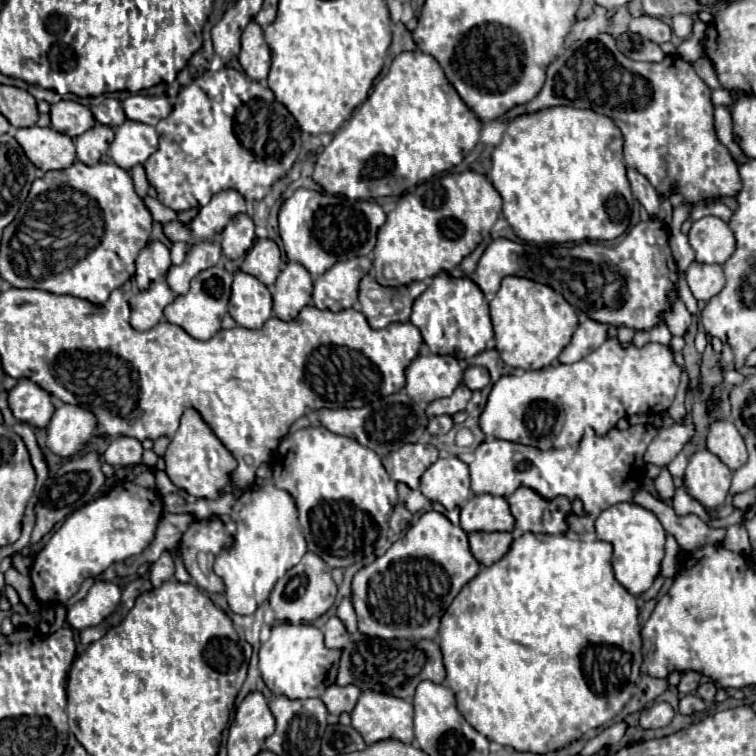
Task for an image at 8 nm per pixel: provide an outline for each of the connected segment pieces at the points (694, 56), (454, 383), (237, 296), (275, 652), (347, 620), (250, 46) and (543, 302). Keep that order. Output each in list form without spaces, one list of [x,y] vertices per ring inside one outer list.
[[[692,15],[694,19],[694,27],[692,27],[692,39],[684,41],[677,49],[677,54],[688,63],[694,63],[704,56],[704,48],[702,45],[702,37],[704,37],[704,29],[706,23],[702,23],[698,19],[698,15]]]
[[[416,357],[406,369],[406,391],[414,401],[434,401],[450,397],[462,383],[464,369],[456,357]]]
[[[234,273],[228,311],[232,319],[246,329],[260,329],[272,317],[270,291],[248,273]]]
[[[280,623],[272,627],[272,635],[258,651],[258,669],[266,687],[274,695],[284,695],[294,699],[322,697],[326,687],[336,681],[340,651],[328,649],[324,645],[324,635],[314,625],[292,625]]]
[[[348,597],[342,599],[342,603],[338,605],[336,617],[346,625],[346,631],[348,631],[350,635],[356,633],[356,613],[354,613],[354,607],[352,607],[352,603],[350,603]]]
[[[250,21],[250,25],[242,33],[242,51],[240,51],[240,65],[244,73],[254,79],[262,81],[270,73],[270,49],[264,40],[262,27],[256,21]]]
[[[504,277],[502,287],[490,301],[496,351],[502,361],[514,369],[544,369],[570,343],[578,317],[572,305],[554,289],[524,277]]]

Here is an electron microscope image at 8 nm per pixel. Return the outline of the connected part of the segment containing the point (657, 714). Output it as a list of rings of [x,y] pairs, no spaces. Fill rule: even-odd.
[[[654,703],[640,713],[640,727],[644,729],[658,729],[670,725],[674,719],[674,709],[668,703]]]

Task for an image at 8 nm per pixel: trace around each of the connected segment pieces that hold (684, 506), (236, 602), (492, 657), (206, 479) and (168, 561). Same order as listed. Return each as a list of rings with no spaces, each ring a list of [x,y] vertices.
[[[680,487],[680,489],[676,489],[676,493],[674,493],[674,497],[672,497],[672,507],[674,507],[674,511],[678,513],[678,515],[688,515],[688,513],[696,513],[696,515],[708,515],[708,511],[696,501],[696,499],[692,499],[688,493],[686,493],[686,489],[684,487]]]
[[[272,483],[252,485],[232,507],[232,521],[238,525],[230,547],[226,547],[214,563],[214,573],[226,585],[228,607],[238,615],[252,615],[264,601],[268,601],[276,581],[306,553],[306,541],[298,527],[298,513],[294,499],[274,487]]]
[[[522,533],[520,537],[514,539],[510,551],[498,563],[484,567],[472,581],[466,583],[466,587],[462,587],[462,591],[458,593],[458,597],[452,601],[452,605],[446,609],[442,617],[438,639],[444,655],[444,667],[446,667],[444,685],[454,691],[458,711],[470,725],[474,725],[474,729],[478,729],[478,733],[482,733],[490,741],[508,745],[516,751],[544,755],[550,751],[560,751],[566,745],[578,741],[584,733],[612,721],[624,709],[624,705],[632,697],[632,689],[636,687],[636,681],[640,679],[642,635],[638,623],[636,597],[616,581],[610,559],[612,559],[612,545],[600,539],[578,539],[578,537],[568,537],[566,533],[558,533],[558,535]]]
[[[186,409],[180,427],[176,435],[172,437],[166,455],[166,475],[170,481],[184,489],[188,495],[204,497],[204,499],[216,499],[220,489],[230,481],[230,473],[236,469],[236,459],[230,455],[230,451],[220,443],[220,439],[212,433],[212,429],[204,423],[200,413],[196,409]]]
[[[164,551],[160,559],[150,567],[150,581],[154,587],[160,587],[164,581],[170,581],[172,577],[174,577],[174,561],[172,561],[172,555]]]

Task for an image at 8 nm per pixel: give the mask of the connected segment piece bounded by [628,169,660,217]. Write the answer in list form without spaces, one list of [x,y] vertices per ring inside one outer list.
[[[628,169],[628,179],[632,185],[632,193],[634,197],[640,201],[640,205],[648,211],[650,217],[656,217],[660,211],[660,197],[654,191],[654,187],[648,183],[648,179],[644,175],[640,175],[634,169]]]

